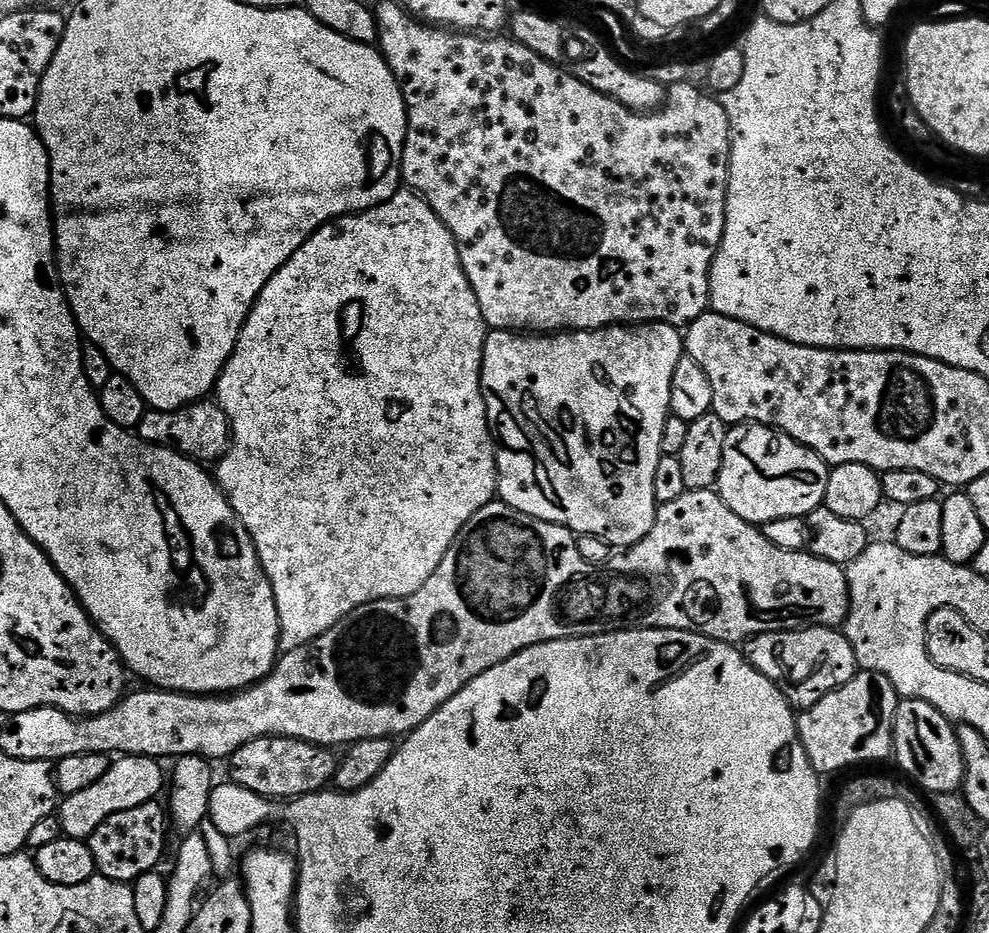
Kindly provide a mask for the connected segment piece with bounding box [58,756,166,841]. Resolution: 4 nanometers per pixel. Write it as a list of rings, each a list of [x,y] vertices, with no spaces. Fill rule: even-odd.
[[[120,756],[109,763],[106,774],[94,782],[94,786],[86,786],[86,790],[78,790],[78,794],[63,797],[58,804],[60,831],[67,839],[87,841],[88,837],[110,818],[110,814],[118,814],[122,810],[134,810],[134,806],[142,806],[146,802],[156,800],[165,791],[166,772],[160,769],[161,761],[151,756]]]

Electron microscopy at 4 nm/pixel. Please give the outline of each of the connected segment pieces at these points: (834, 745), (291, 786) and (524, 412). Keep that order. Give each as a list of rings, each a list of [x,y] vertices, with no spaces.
[[[857,671],[850,682],[826,694],[798,716],[800,741],[817,773],[836,772],[851,764],[868,764],[893,755],[892,730],[896,726],[898,697],[890,678],[881,672]]]
[[[263,736],[254,742],[246,742],[246,746],[230,757],[226,767],[232,771],[231,783],[237,789],[253,792],[253,797],[295,798],[325,791],[336,779],[337,763],[337,753],[331,748],[321,748],[319,744],[308,744],[285,736]]]
[[[671,324],[613,326],[611,328],[598,328],[591,332],[573,332],[569,330],[563,334],[517,334],[512,330],[489,331],[484,338],[484,357],[482,358],[482,366],[480,367],[480,388],[484,392],[484,405],[488,411],[488,426],[491,428],[495,443],[498,445],[496,450],[496,474],[498,477],[499,499],[522,514],[533,516],[539,520],[545,520],[551,524],[561,524],[564,528],[569,528],[574,534],[602,538],[609,544],[609,546],[616,550],[632,548],[638,542],[642,542],[642,538],[646,538],[646,534],[650,534],[650,530],[656,521],[656,509],[658,505],[654,498],[654,470],[658,466],[658,462],[662,455],[660,450],[660,447],[662,446],[662,430],[666,426],[666,422],[670,415],[670,386],[672,385],[672,379],[674,378],[674,366],[678,366],[678,362],[685,355],[684,337],[681,329]]]

